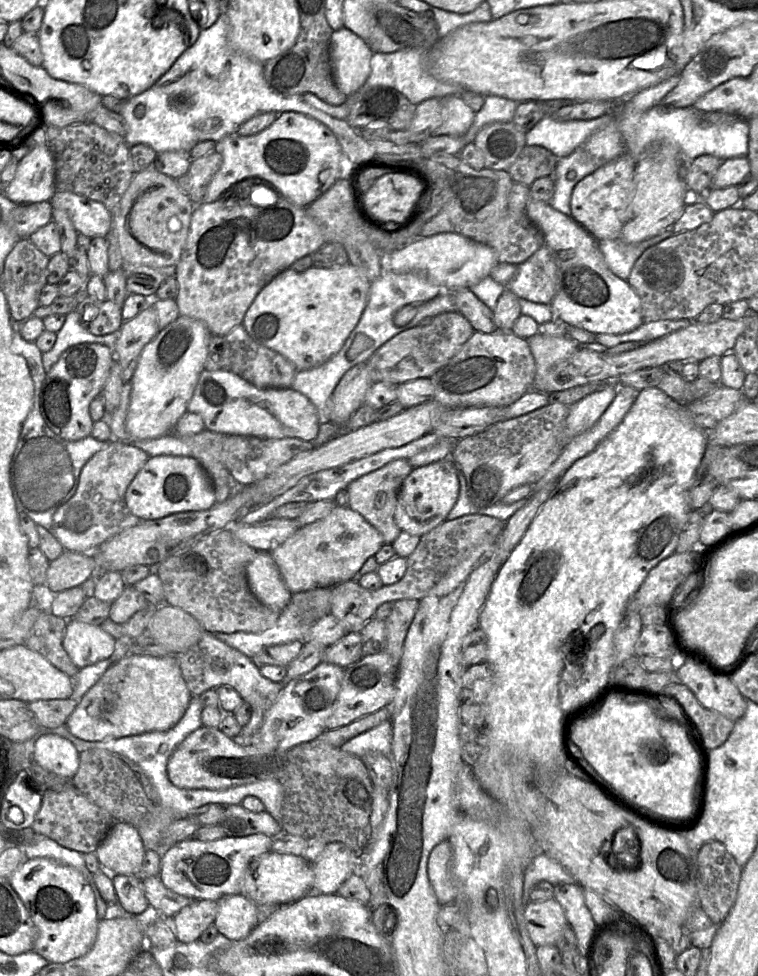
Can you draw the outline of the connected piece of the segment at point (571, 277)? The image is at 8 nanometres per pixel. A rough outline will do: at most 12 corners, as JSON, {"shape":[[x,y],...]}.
{"shape":[[533,199],[558,268],[553,316],[595,335],[644,323],[588,230]]}

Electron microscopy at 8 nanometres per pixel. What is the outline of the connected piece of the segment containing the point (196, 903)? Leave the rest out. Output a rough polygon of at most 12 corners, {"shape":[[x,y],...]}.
{"shape":[[193,900],[174,916],[176,939],[198,940],[218,903]]}

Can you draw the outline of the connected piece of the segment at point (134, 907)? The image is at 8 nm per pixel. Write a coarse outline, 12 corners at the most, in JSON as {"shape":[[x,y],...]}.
{"shape":[[110,875],[117,902],[127,913],[148,909],[143,877]]}

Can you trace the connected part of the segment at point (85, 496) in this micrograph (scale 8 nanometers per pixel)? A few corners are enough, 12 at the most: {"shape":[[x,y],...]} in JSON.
{"shape":[[118,440],[92,456],[53,516],[64,550],[91,553],[145,521],[125,494],[148,459]]}

